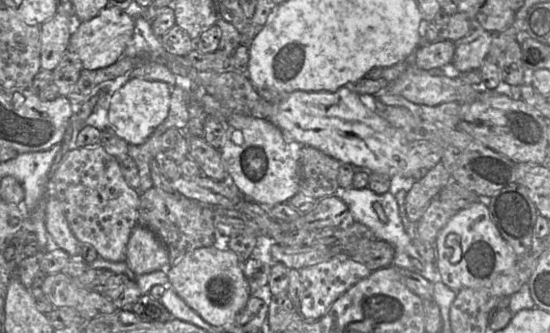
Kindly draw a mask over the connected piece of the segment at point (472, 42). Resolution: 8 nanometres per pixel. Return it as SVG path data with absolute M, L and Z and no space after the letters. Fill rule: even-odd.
M470 24L470 33L454 43L453 61L440 69L441 74L458 77L460 73L478 71L489 53L491 39L491 34L482 28L472 29Z

